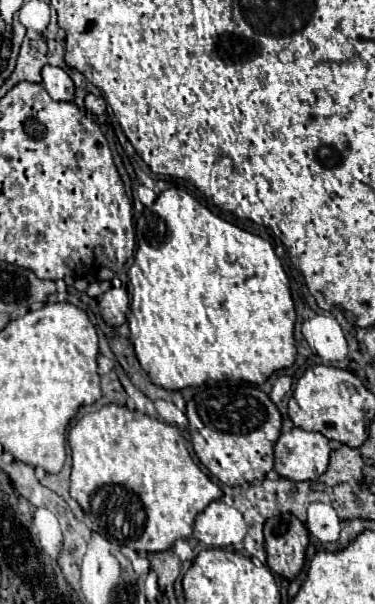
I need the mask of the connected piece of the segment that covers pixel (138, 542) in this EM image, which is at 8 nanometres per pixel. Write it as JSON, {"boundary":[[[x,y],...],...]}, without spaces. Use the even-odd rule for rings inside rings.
{"boundary":[[[107,404],[97,412],[83,416],[69,430],[69,446],[73,452],[71,472],[71,496],[79,502],[93,532],[119,542],[137,552],[163,552],[169,550],[175,540],[189,538],[193,534],[193,520],[207,504],[223,496],[221,488],[209,480],[209,476],[191,460],[187,440],[177,426],[159,422],[129,410],[127,406]]]}

